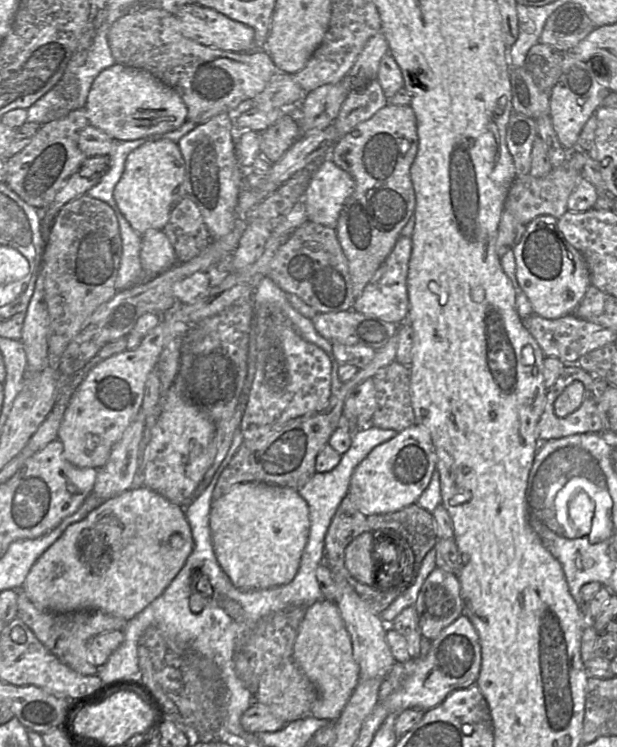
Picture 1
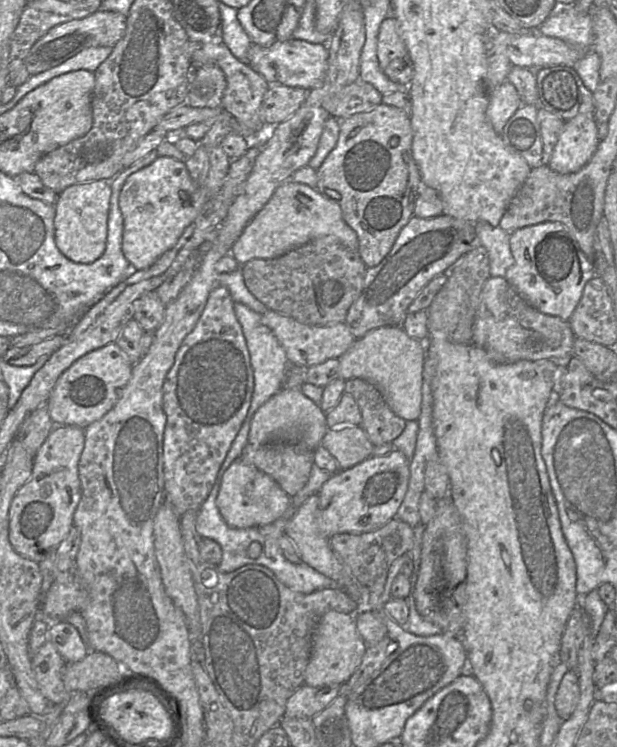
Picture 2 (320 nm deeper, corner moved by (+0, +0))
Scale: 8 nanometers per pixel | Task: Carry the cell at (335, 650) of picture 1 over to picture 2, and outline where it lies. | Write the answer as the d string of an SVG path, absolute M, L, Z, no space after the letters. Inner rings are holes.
M331 610L318 622L313 634L310 659L305 671L304 684L310 687L342 685L359 667L367 645L358 633L355 615Z

